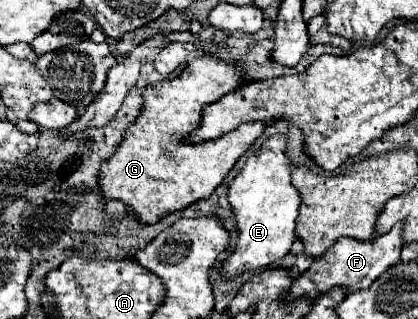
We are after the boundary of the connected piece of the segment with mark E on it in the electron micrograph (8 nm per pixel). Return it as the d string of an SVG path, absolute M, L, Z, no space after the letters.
M282 134L270 136L254 154L250 154L228 186L228 202L234 212L238 244L222 262L224 276L240 276L250 270L264 270L276 260L284 258L294 244L296 216L300 208L300 194L290 184L290 162L284 154L286 140Z

